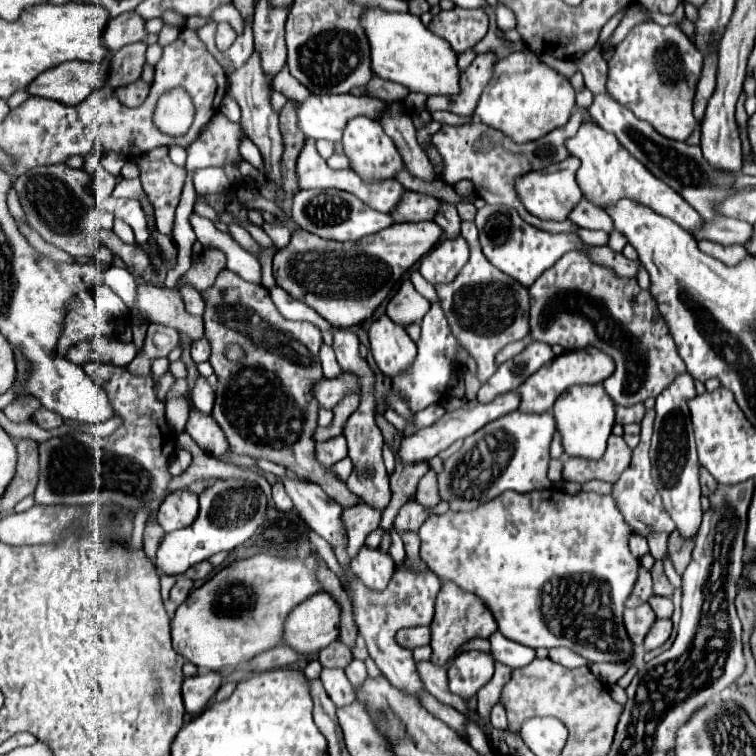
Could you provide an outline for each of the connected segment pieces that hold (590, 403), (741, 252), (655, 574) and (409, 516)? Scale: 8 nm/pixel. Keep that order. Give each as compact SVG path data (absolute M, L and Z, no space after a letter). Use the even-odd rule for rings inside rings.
M602 385L570 387L554 403L552 415L556 419L556 431L562 437L562 447L568 457L600 459L606 449L606 441L614 427L614 401L606 395Z
M702 241L702 251L724 265L738 265L748 255L744 245L720 245L716 241Z
M654 561L654 567L650 569L652 575L652 583L654 583L654 593L662 595L662 597L670 597L674 587L670 585L670 581L666 579L664 571L662 571L662 561Z
M408 501L406 505L402 505L396 521L394 521L394 527L398 529L398 533L404 533L404 531L418 531L420 525L426 521L428 513L426 509L416 503L416 501Z

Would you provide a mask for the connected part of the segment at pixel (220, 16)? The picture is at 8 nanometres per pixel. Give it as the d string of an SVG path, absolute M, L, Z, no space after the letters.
M220 5L220 7L214 11L212 21L216 21L216 23L230 23L230 27L234 27L236 35L242 35L242 31L244 31L242 17L238 15L238 9L236 9L234 5Z

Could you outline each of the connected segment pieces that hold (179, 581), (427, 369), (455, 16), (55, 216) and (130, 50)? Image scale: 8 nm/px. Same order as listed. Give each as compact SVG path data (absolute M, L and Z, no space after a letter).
M184 575L176 577L176 585L170 591L170 599L174 603L178 603L178 605L184 603L186 597L188 597L188 593L190 593L190 589L192 589L192 585L194 585L194 581L190 577L184 577Z
M412 271L410 273L410 281L414 283L416 291L422 293L428 301L432 301L432 307L430 311L424 315L422 319L422 333L420 333L420 339L418 339L418 355L414 359L414 363L402 373L398 375L398 383L392 383L392 391L396 395L402 395L408 403L410 403L410 411L422 411L426 409L428 405L432 403L440 403L444 393L446 393L446 387L448 387L448 379L452 375L452 371L458 367L458 361L456 361L456 353L460 349L456 337L452 335L450 327L448 327L448 321L444 317L444 311L438 303L438 297L436 297L436 289L434 285L426 283L426 279L422 279L420 271Z
M456 7L452 11L440 11L428 29L446 39L456 53L462 53L480 41L488 31L488 15L482 9L462 9Z
M68 165L34 167L14 181L14 189L28 217L28 225L48 243L64 249L72 257L96 255L100 239L96 233L86 231L86 211L96 207L96 199L90 191L90 175L84 169L70 169Z
M130 43L114 53L110 65L108 65L108 77L106 85L110 87L122 87L128 83L134 83L140 73L142 65L146 63L146 43Z

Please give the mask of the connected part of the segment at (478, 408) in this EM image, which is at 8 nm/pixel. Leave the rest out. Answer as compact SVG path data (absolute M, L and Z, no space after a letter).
M510 391L510 393L504 393L504 395L498 395L494 401L490 403L476 403L476 401L468 401L464 407L452 411L452 413L446 413L438 423L430 425L430 427L424 427L424 429L418 429L414 433L408 433L404 435L400 447L398 447L398 457L402 463L420 463L420 461L430 461L432 457L436 457L440 451L444 451L446 447L450 447L456 439L466 439L468 435L476 433L480 427L484 427L486 423L506 415L506 413L512 413L516 411L520 405L520 397L518 393Z

